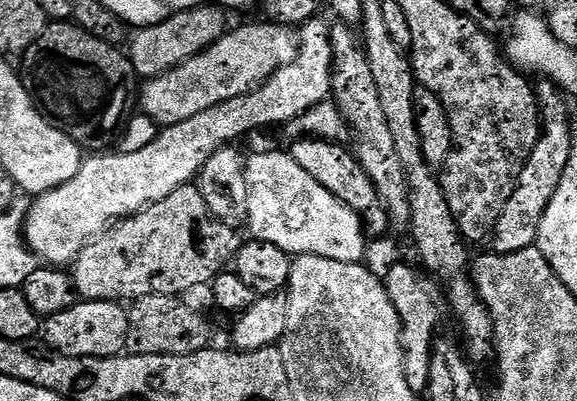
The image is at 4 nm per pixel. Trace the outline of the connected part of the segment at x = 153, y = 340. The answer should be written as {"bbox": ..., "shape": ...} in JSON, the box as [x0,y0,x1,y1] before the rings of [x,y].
{"bbox":[126,296,211,356],"shape":[[[143,296],[130,305],[129,334],[126,351],[130,355],[165,354],[184,356],[208,347],[211,340],[211,324],[195,308],[186,304],[186,299],[177,296]]]}

